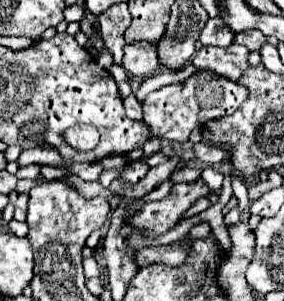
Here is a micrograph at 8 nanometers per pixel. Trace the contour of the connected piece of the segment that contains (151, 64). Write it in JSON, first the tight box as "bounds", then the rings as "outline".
{"bounds":[123,46,159,78],"outline":[[[125,46],[123,48],[123,68],[137,78],[147,78],[159,70],[159,58],[157,52],[151,50],[151,46]]]}

